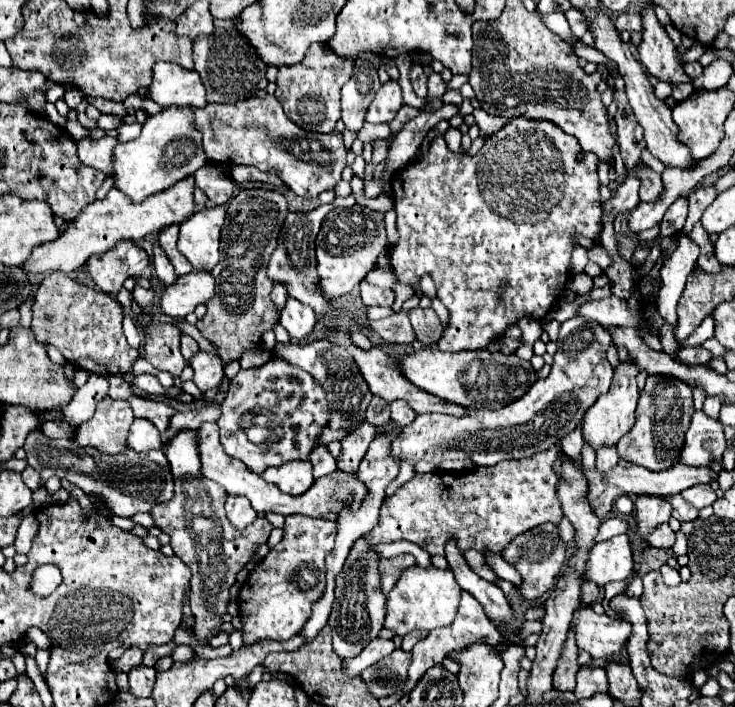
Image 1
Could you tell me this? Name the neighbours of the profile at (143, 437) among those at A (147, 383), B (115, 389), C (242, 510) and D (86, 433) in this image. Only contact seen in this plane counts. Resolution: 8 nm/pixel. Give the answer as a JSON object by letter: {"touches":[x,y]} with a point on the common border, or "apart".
{"A":"apart","B":"apart","C":"apart","D":{"touches":[127,431]}}

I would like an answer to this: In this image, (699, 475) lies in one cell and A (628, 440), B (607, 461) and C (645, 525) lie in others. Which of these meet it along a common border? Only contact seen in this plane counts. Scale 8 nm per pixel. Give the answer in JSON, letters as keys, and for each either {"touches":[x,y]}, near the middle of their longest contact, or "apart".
{"A":{"touches":[654,470]},"B":{"touches":[605,471]},"C":{"touches":[651,495]}}

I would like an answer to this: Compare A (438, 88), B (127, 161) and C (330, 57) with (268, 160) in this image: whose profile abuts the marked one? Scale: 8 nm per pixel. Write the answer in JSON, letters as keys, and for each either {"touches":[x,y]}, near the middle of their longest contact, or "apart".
{"A":"apart","B":{"touches":[206,154]},"C":{"touches":[296,122]}}

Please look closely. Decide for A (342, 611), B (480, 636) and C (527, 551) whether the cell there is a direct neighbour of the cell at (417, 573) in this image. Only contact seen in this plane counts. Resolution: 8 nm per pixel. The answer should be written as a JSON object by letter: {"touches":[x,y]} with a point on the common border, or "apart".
{"A":{"touches":[385,610]},"B":{"touches":[454,616]},"C":"apart"}

